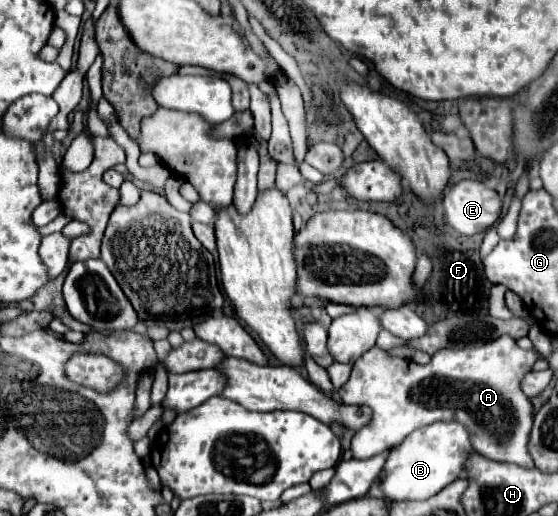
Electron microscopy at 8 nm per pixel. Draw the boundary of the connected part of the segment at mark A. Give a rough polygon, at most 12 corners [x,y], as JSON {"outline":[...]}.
{"outline":[[501,335],[427,365],[379,347],[339,389],[373,409],[355,459],[457,417],[493,461],[535,467],[535,351]]}

